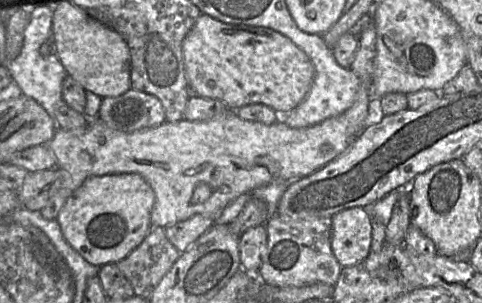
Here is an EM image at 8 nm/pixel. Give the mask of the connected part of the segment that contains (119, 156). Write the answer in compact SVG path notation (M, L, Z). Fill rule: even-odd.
M371 79L359 80L354 101L343 113L302 128L289 127L280 120L269 125L244 120L233 110L224 110L206 121L185 119L177 122L164 121L157 127L134 132L114 130L99 119L91 119L84 133L57 129L47 145L56 158L55 167L60 173L60 189L39 212L45 219L56 219L67 198L90 176L135 173L140 175L155 193L155 202L150 213L151 225L166 228L196 214L216 220L224 208L240 195L274 181L285 182L288 185L291 181L321 169L345 153L365 128L365 119L369 115L369 101Z

